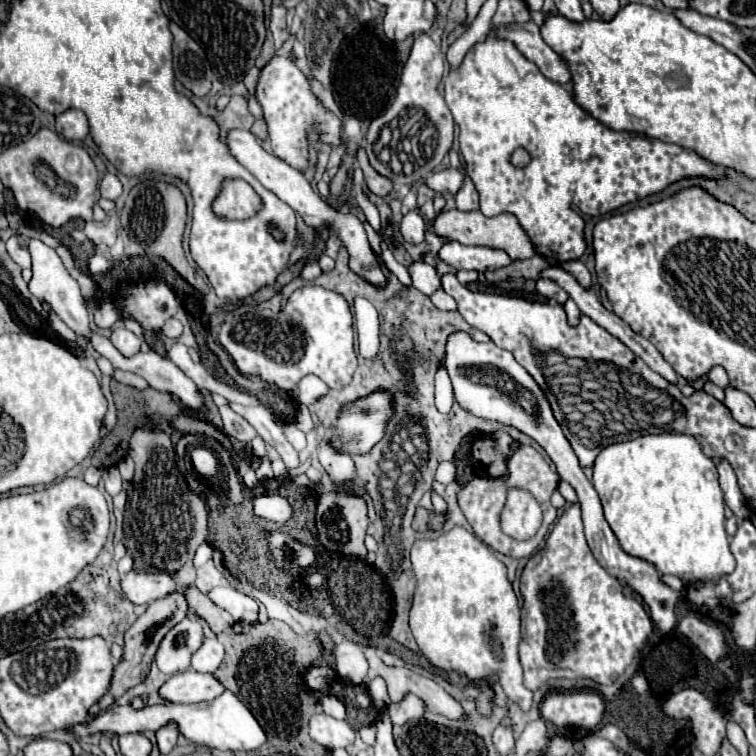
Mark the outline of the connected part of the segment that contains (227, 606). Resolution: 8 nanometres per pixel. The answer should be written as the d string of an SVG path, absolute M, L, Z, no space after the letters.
M218 587L214 591L208 593L208 597L222 607L224 611L228 611L238 623L242 625L252 625L256 623L256 615L258 615L258 603L244 595L242 591L234 589L234 587Z

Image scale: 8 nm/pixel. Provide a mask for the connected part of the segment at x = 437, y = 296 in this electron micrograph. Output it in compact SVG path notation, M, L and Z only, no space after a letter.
M440 287L440 289L436 289L432 295L430 295L430 299L432 299L432 303L438 307L438 309L442 309L442 311L454 311L456 309L456 301Z

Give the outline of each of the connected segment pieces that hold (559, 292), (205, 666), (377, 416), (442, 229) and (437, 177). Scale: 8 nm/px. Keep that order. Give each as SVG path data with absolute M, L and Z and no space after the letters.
M538 279L536 289L538 289L540 295L544 295L548 299L556 299L560 305L564 305L568 301L568 293L562 287L558 287L554 281L550 281L550 279Z
M204 639L200 649L192 657L192 669L200 673L212 673L218 669L224 657L224 647L216 639Z
M376 391L376 393L368 395L366 399L346 405L344 413L338 419L338 425L330 431L330 435L334 437L334 445L340 451L346 451L350 455L366 453L384 437L384 427L390 417L392 417L392 397L384 391Z
M450 209L450 211L442 211L436 221L434 221L434 229L436 235L446 237L446 239L454 239L460 241L464 245L486 245L492 249L502 249L510 255L512 261L516 259L530 259L536 255L536 249L528 237L528 233L520 227L518 219L510 213L500 213L498 217L486 217L480 211L458 211L458 209Z
M450 167L450 169L442 169L442 171L430 173L430 175L424 179L424 183L426 183L432 191L436 191L436 193L440 193L440 195L444 195L444 197L452 197L452 195L458 193L458 189L460 189L460 185L462 185L462 179L464 179L462 171L456 171L456 169Z

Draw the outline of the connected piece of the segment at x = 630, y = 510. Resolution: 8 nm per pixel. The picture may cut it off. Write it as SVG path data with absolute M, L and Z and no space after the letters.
M662 433L610 445L596 457L592 485L600 495L610 529L628 555L652 563L658 573L682 579L702 577L702 581L708 583L718 583L734 571L736 561L730 553L724 529L724 495L718 485L718 471L714 461L702 453L700 443L694 437Z

